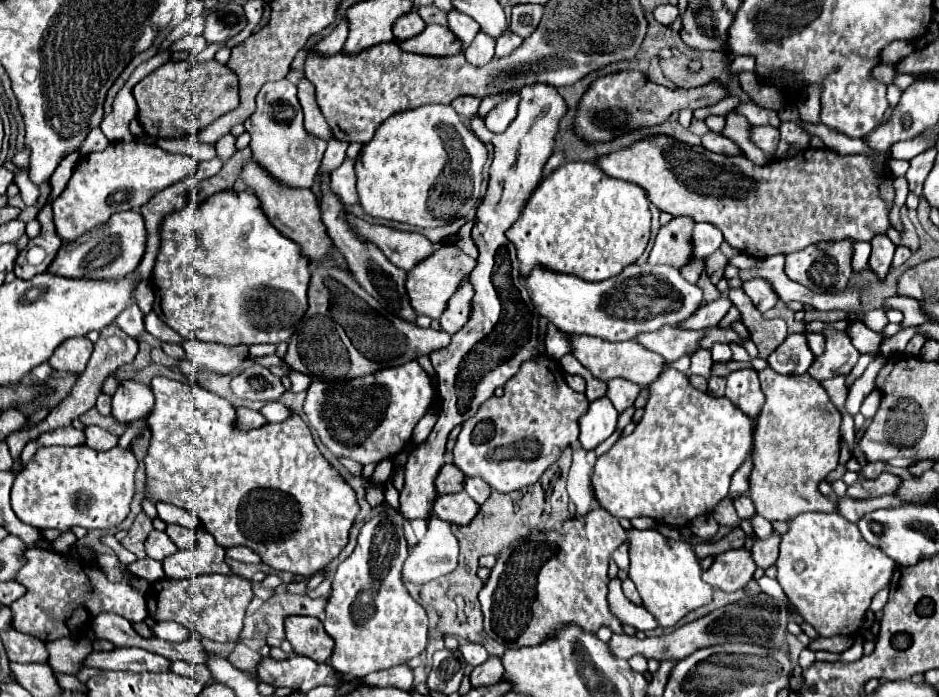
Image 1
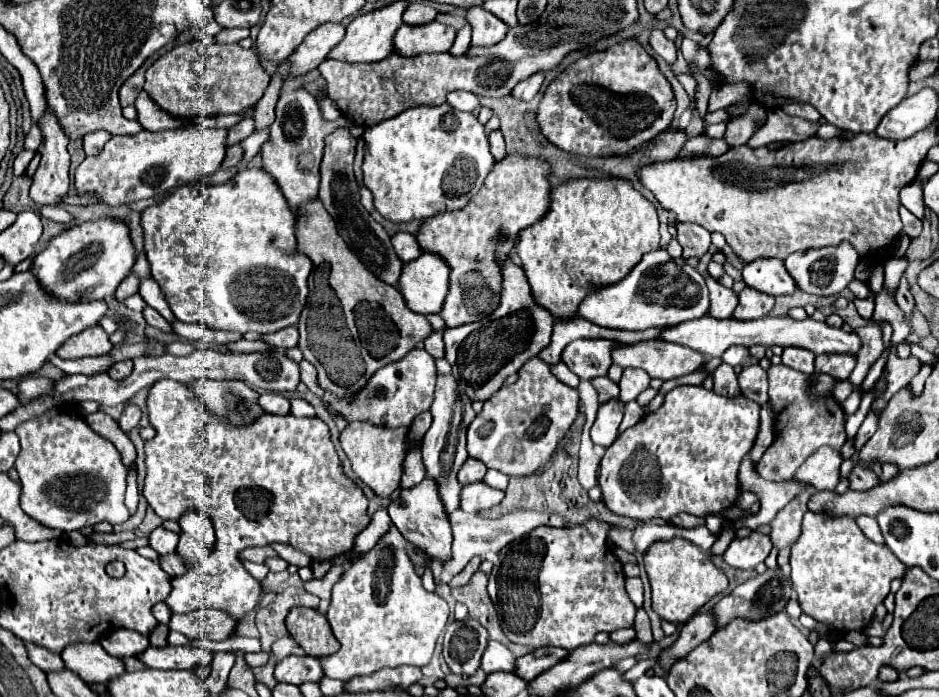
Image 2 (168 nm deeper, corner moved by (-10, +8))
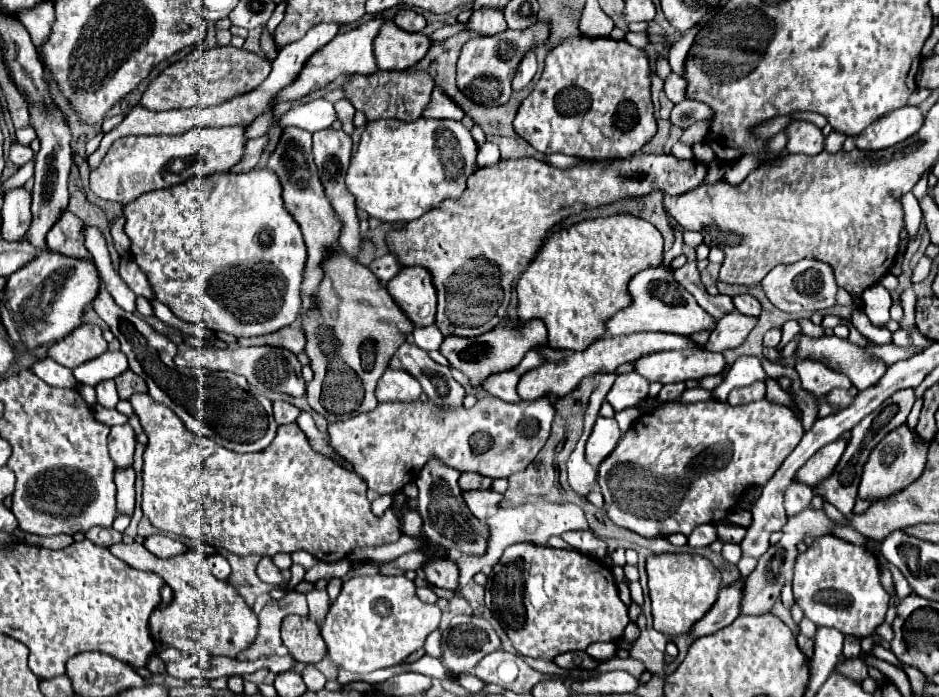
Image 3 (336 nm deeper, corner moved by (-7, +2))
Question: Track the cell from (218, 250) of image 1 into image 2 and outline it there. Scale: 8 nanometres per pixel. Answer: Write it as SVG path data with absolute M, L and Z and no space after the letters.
M242 169L222 185L194 183L174 189L160 205L142 213L144 247L152 275L178 321L238 333L276 333L298 323L306 305L312 261L296 251L296 215L264 169Z

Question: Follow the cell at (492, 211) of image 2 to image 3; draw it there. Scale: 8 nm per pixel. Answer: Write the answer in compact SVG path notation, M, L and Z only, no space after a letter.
M643 151L633 153L627 159L603 159L603 161L579 161L569 169L555 169L543 161L523 157L505 159L489 167L477 169L467 177L467 187L459 199L447 199L423 217L407 223L401 229L389 231L385 243L389 253L393 253L401 267L427 267L431 273L439 305L437 321L439 331L459 337L479 337L495 329L503 319L511 301L511 283L517 275L525 271L533 253L543 243L543 237L557 223L567 219L567 215L577 215L583 207L603 207L627 197L645 197L659 189L663 195L683 195L701 185L707 175L707 165L695 163L693 159L681 161L673 155L647 155Z

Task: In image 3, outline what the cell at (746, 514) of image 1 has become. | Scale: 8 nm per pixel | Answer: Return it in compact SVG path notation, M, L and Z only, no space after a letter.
M748 510L734 511L729 514L730 523L747 528L751 524L752 515Z

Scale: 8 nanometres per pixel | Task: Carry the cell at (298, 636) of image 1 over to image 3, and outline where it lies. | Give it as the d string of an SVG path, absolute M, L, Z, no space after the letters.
M299 615L285 617L281 627L281 639L283 645L289 649L289 653L295 657L295 661L307 665L321 661L327 653L321 631L317 623L313 623L309 617Z

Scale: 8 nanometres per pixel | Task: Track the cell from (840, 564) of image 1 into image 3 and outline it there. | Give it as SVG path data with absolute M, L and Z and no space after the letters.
M823 535L797 557L793 595L815 625L835 627L843 635L863 639L875 633L889 607L889 595L883 589L879 575L879 561L875 553L833 535Z

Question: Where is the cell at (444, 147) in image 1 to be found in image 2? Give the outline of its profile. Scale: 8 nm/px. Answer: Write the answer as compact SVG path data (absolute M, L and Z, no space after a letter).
M448 103L438 107L410 107L402 111L402 115L396 115L394 119L388 119L378 127L368 127L362 137L366 141L366 155L362 165L364 185L374 195L376 211L396 223L428 219L466 207L466 203L470 203L470 199L482 189L482 183L496 165L496 159L490 153L484 125L472 113L456 111Z

